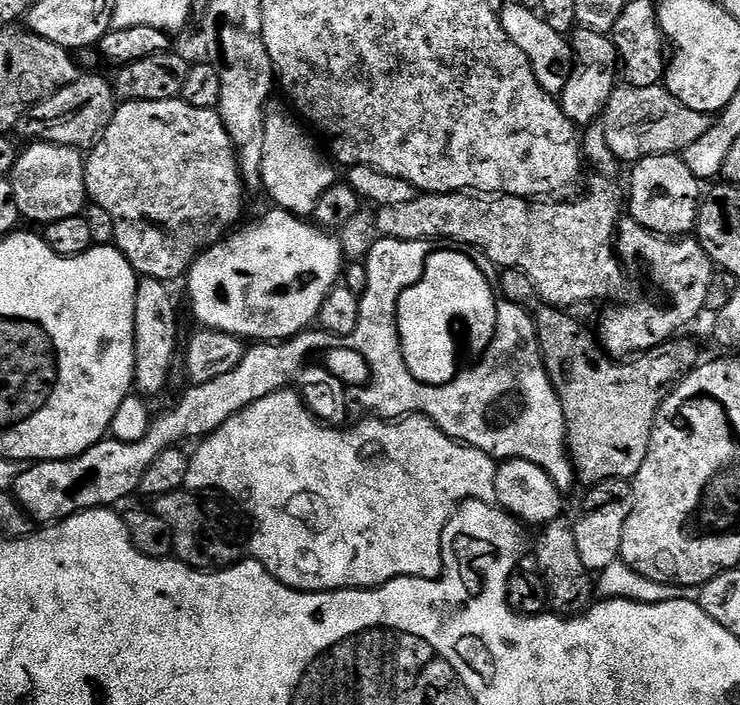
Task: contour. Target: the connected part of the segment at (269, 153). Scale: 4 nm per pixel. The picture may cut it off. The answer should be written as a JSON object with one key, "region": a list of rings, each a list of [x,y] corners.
{"region":[[[275,110],[265,115],[266,147],[262,153],[263,191],[268,192],[269,198],[276,203],[273,205],[279,211],[308,218],[311,217],[314,206],[318,206],[318,198],[322,198],[322,194],[326,194],[326,190],[330,190],[330,186],[337,183],[338,176],[335,172],[337,169],[322,148],[320,153],[319,146],[308,137],[309,129],[303,123],[296,124],[297,117],[292,116]]]}

